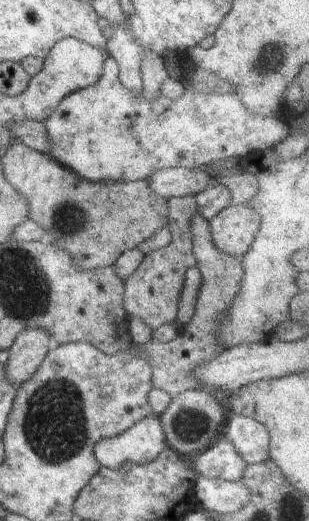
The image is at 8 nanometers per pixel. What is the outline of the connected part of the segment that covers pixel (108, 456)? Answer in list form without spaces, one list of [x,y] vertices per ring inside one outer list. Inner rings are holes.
[[[153,413],[120,435],[98,440],[94,453],[101,466],[115,470],[124,462],[149,462],[162,453],[166,443],[159,416]]]

